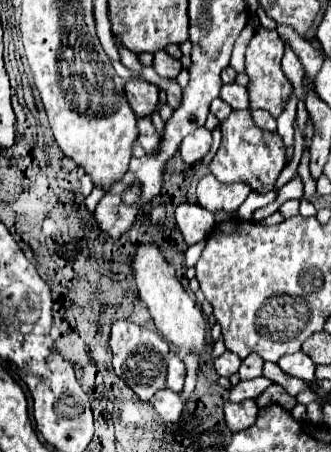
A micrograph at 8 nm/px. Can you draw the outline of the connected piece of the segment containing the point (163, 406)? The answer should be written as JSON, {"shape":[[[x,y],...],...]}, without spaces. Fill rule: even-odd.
{"shape":[[[170,389],[158,391],[158,395],[154,395],[152,405],[166,423],[180,423],[182,413],[184,413],[184,401],[180,399],[178,393]]]}

